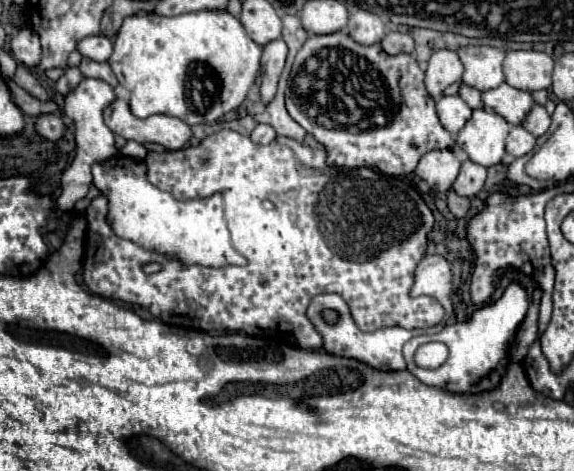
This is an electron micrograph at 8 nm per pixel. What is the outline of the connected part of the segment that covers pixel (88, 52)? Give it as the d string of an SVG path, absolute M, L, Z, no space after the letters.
M92 35L78 43L78 51L92 61L104 63L112 55L112 41L104 35Z

